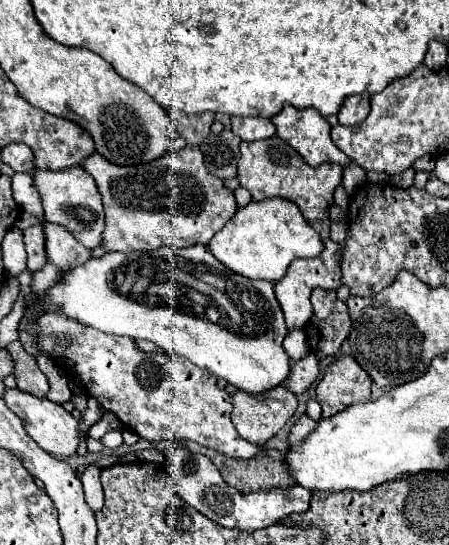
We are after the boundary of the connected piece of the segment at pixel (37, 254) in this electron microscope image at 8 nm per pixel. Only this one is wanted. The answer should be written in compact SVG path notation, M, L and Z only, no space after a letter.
M30 227L24 231L24 243L28 251L28 269L38 271L42 269L48 259L46 259L46 235L42 227Z

